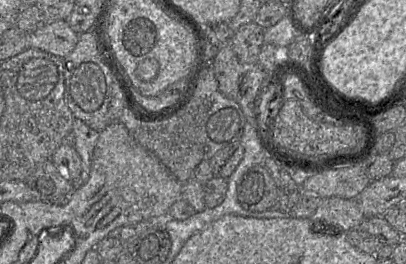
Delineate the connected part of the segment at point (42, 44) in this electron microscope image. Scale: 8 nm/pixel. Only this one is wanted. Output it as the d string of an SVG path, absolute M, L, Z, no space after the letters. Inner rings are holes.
M67 20L47 22L29 34L29 46L59 57L66 57L78 41L76 33Z

